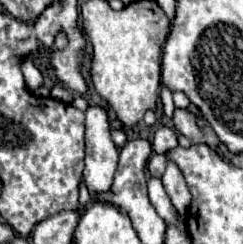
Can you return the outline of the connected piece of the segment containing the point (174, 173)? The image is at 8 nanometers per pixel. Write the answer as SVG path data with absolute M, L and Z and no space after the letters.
M168 165L166 167L166 173L162 175L162 183L166 187L166 193L178 213L178 217L184 217L186 215L186 209L190 205L190 191L186 187L186 181L180 173L180 169L176 165Z

